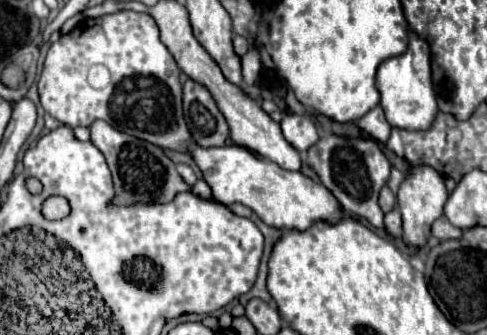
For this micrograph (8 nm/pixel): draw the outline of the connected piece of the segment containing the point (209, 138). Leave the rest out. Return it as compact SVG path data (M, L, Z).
M195 82L183 84L183 112L185 122L199 146L223 146L229 140L229 126L221 110L217 108L211 92Z

